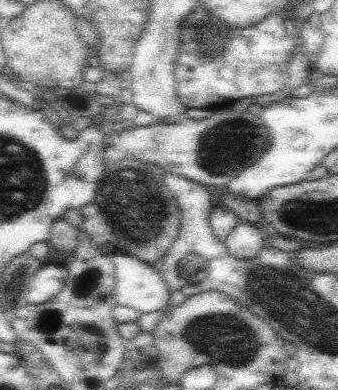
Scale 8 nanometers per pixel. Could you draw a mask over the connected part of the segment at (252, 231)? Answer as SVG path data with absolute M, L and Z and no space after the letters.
M239 221L224 242L231 255L252 259L264 248L266 237L264 226L257 227L249 221Z

